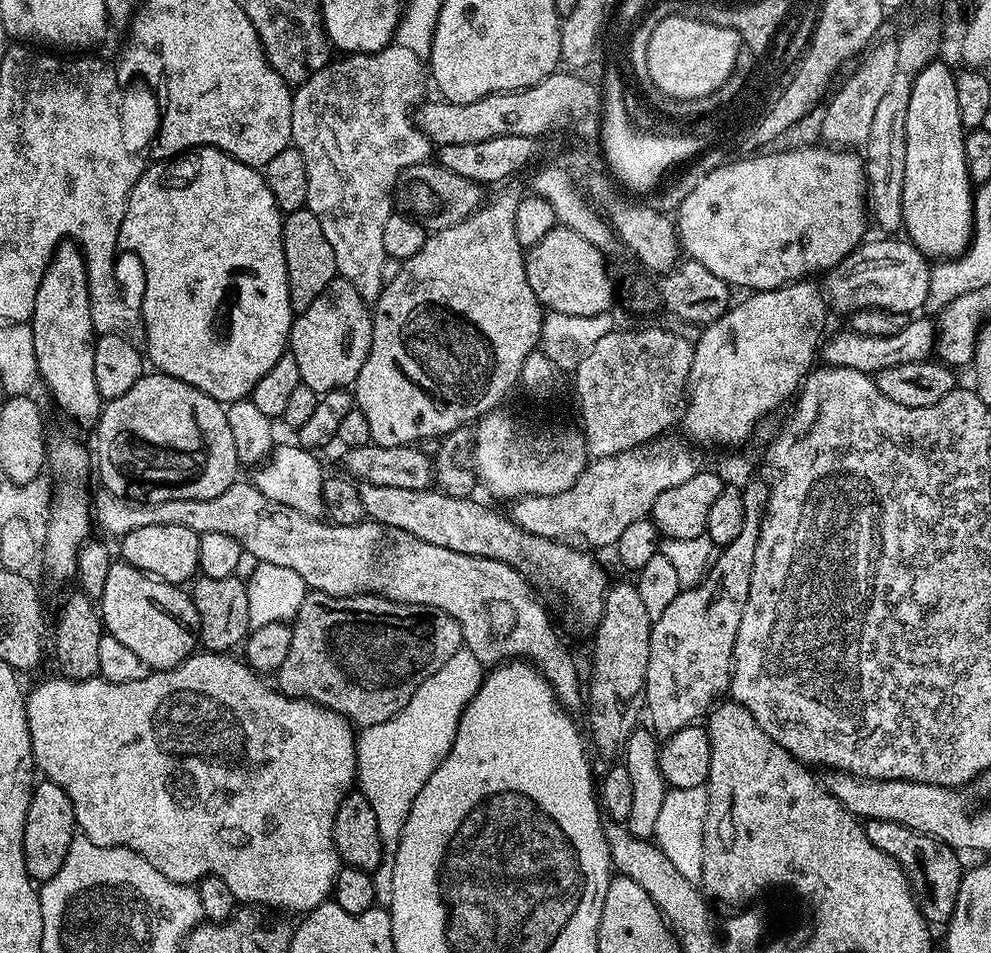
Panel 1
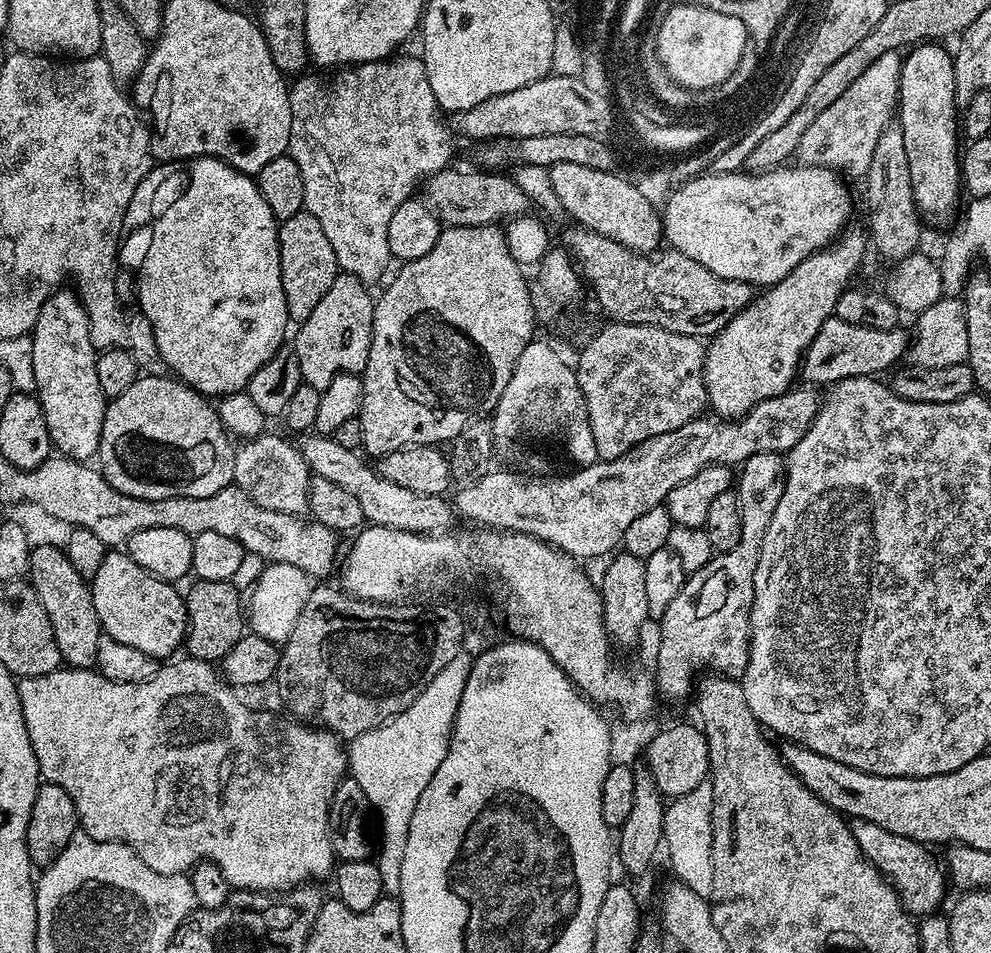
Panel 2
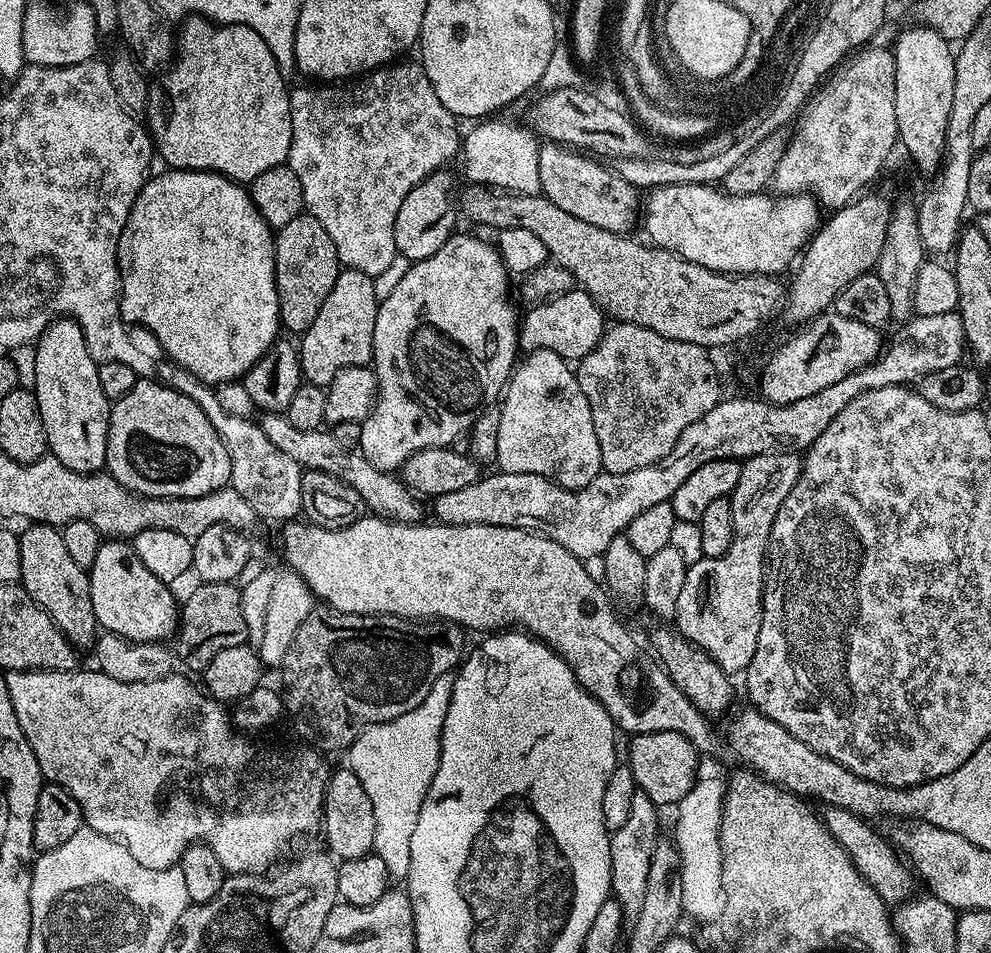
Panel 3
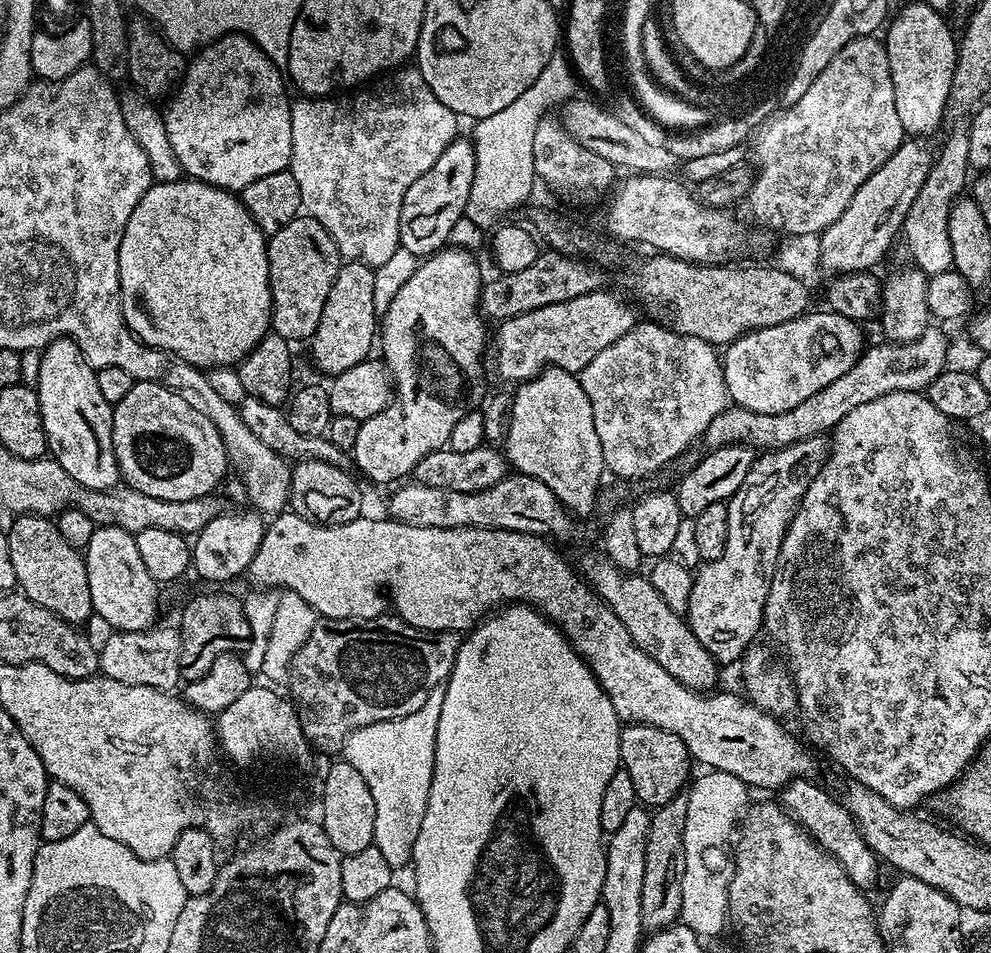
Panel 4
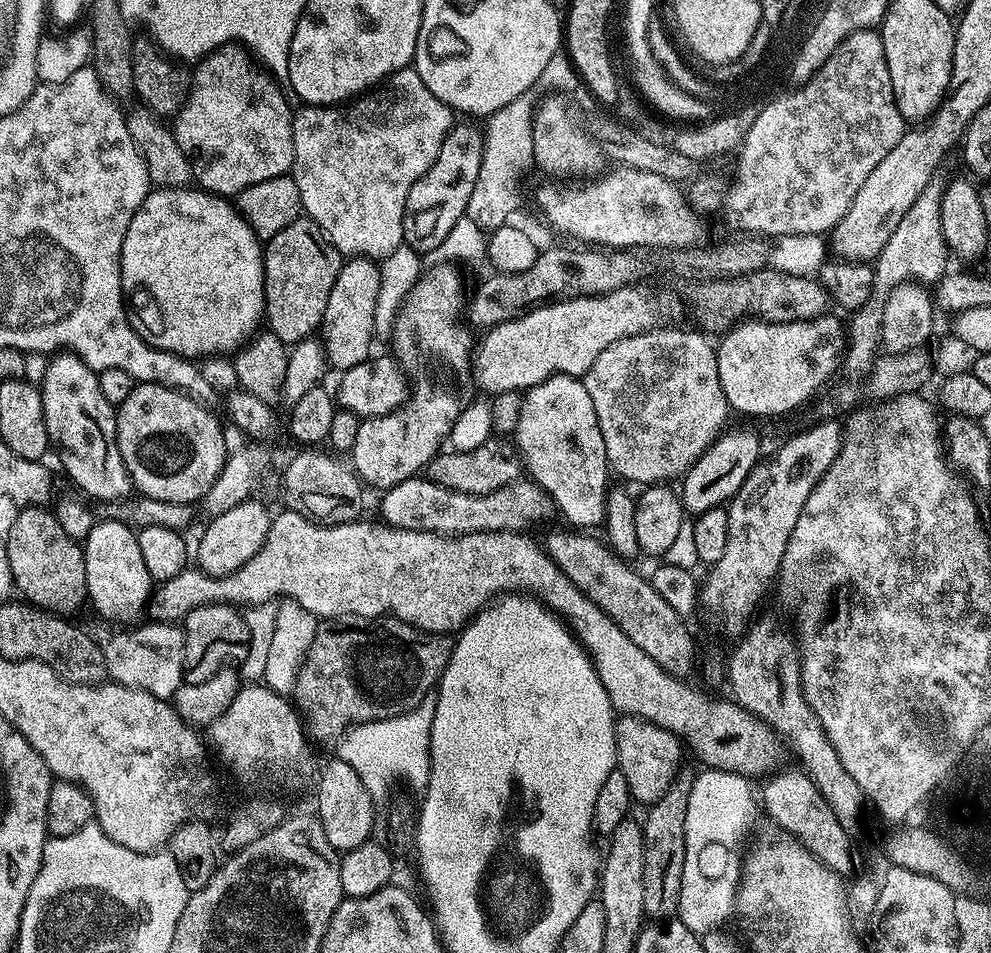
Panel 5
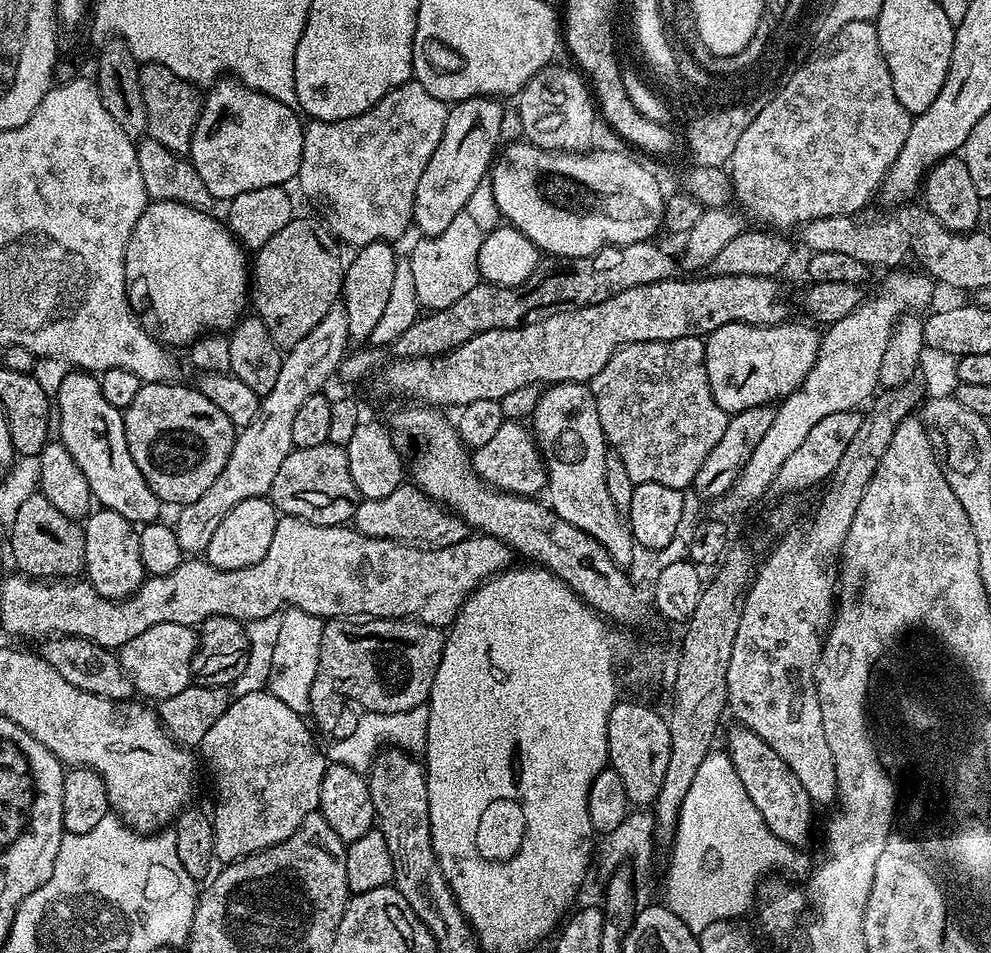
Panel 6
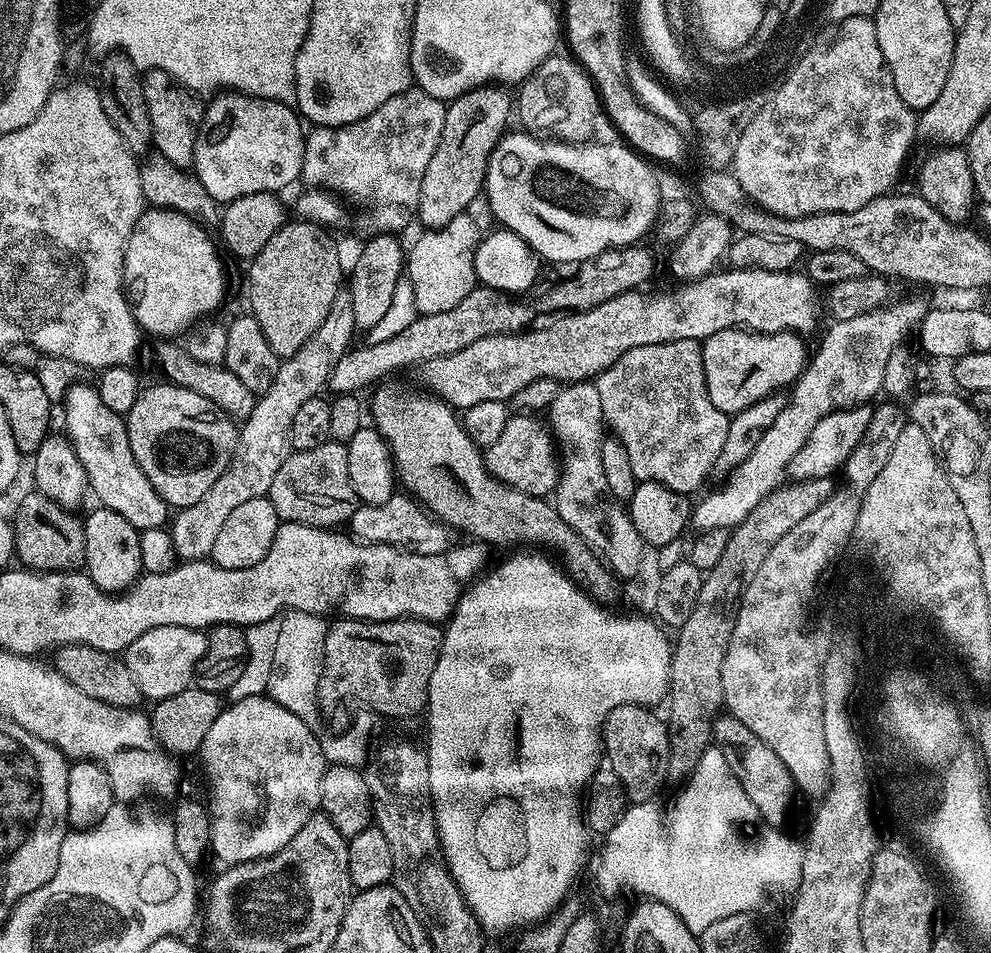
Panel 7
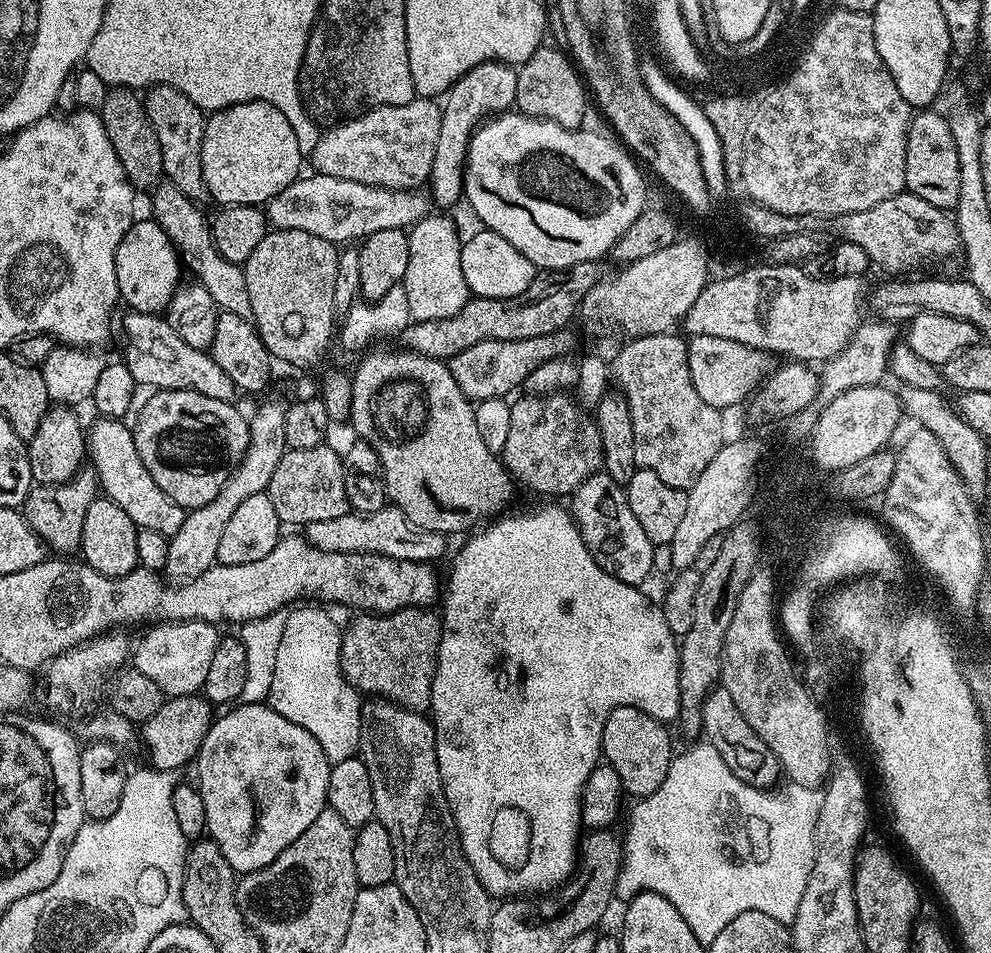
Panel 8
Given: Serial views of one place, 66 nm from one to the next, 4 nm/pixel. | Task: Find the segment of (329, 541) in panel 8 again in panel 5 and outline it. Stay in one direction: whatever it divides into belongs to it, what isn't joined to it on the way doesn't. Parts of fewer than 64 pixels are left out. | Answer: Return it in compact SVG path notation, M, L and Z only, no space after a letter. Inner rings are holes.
M417 474L387 489L380 500L379 519L389 528L461 536L475 532L506 532L526 528L528 520L540 520L550 512L548 493L531 479L519 479L485 496L455 492Z

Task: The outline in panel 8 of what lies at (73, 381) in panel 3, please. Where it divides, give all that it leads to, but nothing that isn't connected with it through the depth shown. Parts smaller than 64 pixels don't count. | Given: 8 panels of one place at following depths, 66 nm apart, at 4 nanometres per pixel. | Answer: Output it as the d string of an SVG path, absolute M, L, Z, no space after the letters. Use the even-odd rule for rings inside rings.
M96 418L92 428L90 424L86 432L87 459L96 470L96 479L103 495L118 502L118 506L130 514L137 529L158 530L158 534L170 538L181 529L186 509L178 506L178 502L174 502L174 498L167 496L158 482L150 478L150 470L146 470L132 437L133 429L126 425L124 420Z

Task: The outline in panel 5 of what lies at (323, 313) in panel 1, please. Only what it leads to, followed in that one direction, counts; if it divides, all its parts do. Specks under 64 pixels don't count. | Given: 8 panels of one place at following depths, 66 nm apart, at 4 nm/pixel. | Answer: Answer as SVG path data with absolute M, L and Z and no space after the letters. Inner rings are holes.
M354 256L345 259L340 265L340 273L334 282L334 290L330 290L330 302L326 302L323 331L328 331L326 339L326 360L336 370L343 370L350 366L358 366L358 362L369 359L374 343L375 307L378 306L380 284L380 265L375 259L367 256Z

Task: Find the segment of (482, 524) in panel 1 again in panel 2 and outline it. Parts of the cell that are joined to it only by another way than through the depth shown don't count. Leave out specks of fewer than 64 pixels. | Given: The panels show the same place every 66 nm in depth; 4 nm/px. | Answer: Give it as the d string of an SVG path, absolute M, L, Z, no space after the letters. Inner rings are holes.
M304 434L299 437L298 447L302 458L306 458L309 473L342 486L342 490L346 490L358 501L358 506L362 506L362 514L368 524L417 532L419 536L442 536L451 529L448 527L454 521L454 508L449 501L447 504L444 496L414 494L414 490L406 490L406 486L398 486L398 482L382 479L359 451L346 450L346 446L341 446L332 436Z

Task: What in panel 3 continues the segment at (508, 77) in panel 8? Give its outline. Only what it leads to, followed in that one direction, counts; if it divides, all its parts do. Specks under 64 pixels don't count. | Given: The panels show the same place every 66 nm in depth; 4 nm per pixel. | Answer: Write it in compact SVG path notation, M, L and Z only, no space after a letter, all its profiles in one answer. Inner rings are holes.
M441 170L427 176L421 184L410 190L410 194L406 194L406 198L402 198L402 206L398 206L398 218L394 218L394 246L397 253L411 262L430 258L430 254L434 254L434 250L441 248L454 234L455 228L452 227L456 224L456 216L458 220L458 204L454 192L452 196L451 174L448 170Z

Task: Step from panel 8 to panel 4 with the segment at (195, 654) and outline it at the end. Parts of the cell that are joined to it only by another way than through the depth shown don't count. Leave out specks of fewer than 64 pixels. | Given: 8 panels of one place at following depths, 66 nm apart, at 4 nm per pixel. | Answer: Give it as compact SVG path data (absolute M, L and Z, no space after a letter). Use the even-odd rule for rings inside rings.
M153 626L141 632L117 632L109 631L104 645L99 645L100 672L114 682L126 682L130 686L150 686L163 692L172 692L175 684L181 683L180 674L180 634L175 627L160 628Z

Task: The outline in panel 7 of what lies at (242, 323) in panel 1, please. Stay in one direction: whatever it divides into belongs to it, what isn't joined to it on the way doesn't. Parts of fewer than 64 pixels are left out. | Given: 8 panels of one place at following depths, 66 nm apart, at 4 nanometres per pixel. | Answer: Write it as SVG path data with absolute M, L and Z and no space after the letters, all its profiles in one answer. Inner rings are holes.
M149 207L138 218L138 222L134 226L134 230L130 234L128 244L124 248L124 291L128 298L128 303L134 306L134 315L137 324L145 333L148 332L152 336L160 336L156 338L176 338L188 328L192 321L201 314L207 313L206 310L212 310L219 306L224 300L224 272L220 269L220 258L216 254L215 248L210 244L209 238L203 233L205 232L195 221L188 220L180 213L172 213L165 211L164 208Z

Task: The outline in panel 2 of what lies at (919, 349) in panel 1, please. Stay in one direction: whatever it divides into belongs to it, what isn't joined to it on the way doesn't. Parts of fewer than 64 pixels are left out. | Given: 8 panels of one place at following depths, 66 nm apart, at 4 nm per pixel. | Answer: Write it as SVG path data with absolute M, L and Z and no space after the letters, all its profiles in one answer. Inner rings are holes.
M835 318L827 320L822 330L818 330L814 342L810 342L804 352L802 376L812 386L831 386L840 380L859 376L879 377L879 372L887 373L905 359L910 336L904 331L903 327L894 330L870 330L870 326L850 326L850 322Z

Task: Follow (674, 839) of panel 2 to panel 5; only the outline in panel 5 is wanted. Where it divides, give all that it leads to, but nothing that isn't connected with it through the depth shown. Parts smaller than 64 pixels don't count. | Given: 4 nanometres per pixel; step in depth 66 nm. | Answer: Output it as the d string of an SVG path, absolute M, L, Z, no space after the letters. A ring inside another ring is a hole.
M718 768L711 770L704 770L696 777L693 784L693 789L690 792L689 809L686 811L686 828L685 828L685 865L682 866L681 890L680 890L680 903L678 909L678 919L684 923L690 931L697 934L703 934L711 931L712 929L719 929L724 923L723 920L728 915L733 915L736 906L736 892L740 887L740 878L742 875L742 861L745 859L746 851L744 852L744 839L752 832L752 827L756 824L756 808L758 812L758 800L754 795L754 788L750 785L749 777L740 776L737 772L723 772Z

